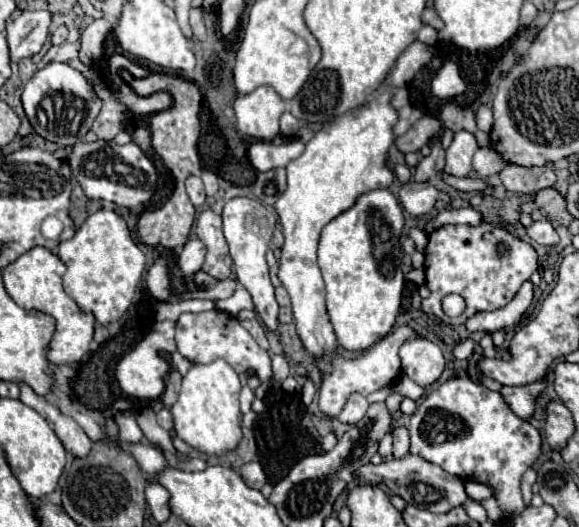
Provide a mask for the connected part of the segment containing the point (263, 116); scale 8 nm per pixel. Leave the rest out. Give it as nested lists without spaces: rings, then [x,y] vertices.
[[[258,87],[234,101],[238,131],[262,141],[272,141],[278,135],[278,121],[284,111],[286,103],[272,87]]]

